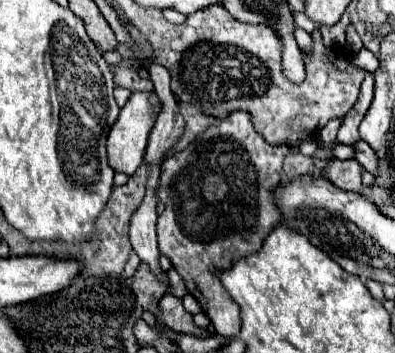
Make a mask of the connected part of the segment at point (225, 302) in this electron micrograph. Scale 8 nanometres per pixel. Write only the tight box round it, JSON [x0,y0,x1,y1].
[158,111,286,337]

